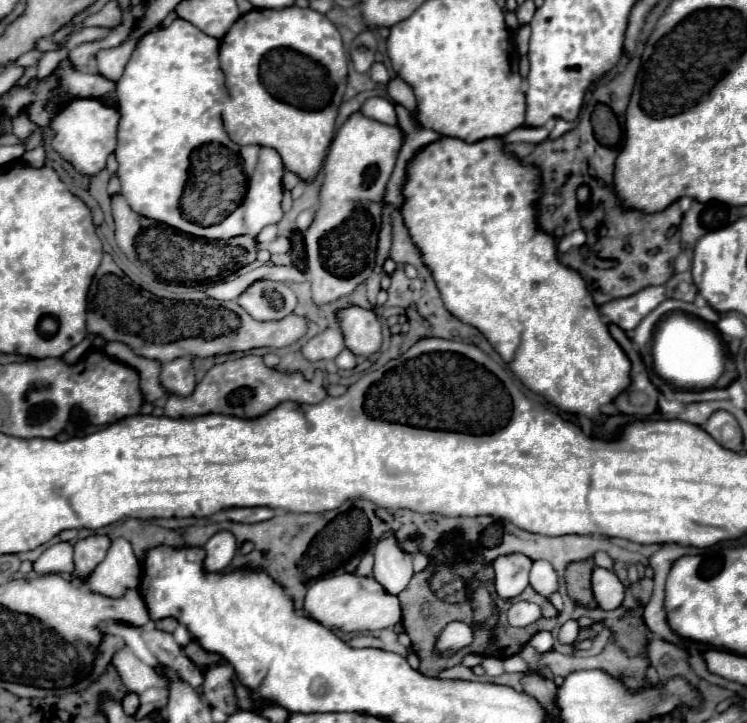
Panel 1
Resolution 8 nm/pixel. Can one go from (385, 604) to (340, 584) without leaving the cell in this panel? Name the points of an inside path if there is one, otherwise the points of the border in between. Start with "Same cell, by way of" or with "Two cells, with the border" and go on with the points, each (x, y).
Same cell, by way of (363, 595)

